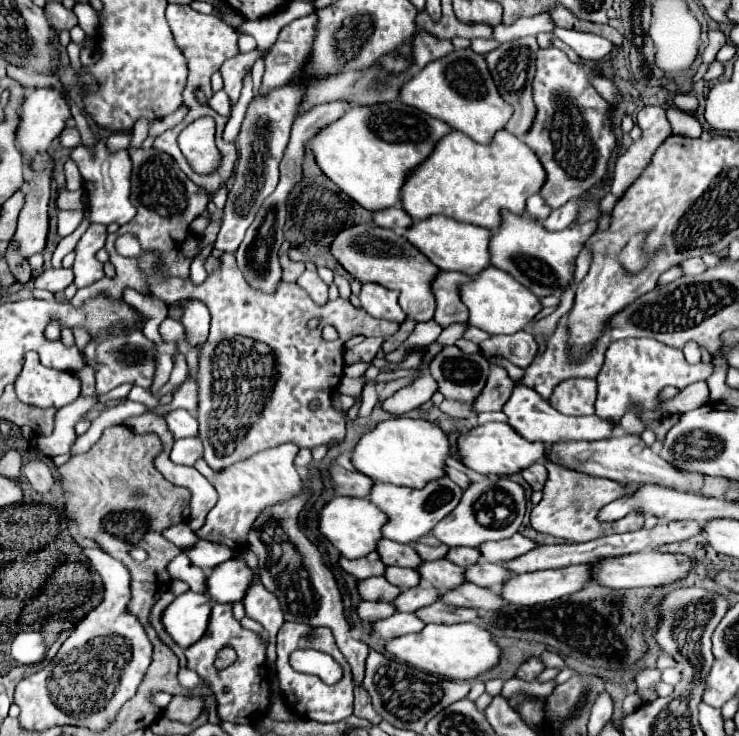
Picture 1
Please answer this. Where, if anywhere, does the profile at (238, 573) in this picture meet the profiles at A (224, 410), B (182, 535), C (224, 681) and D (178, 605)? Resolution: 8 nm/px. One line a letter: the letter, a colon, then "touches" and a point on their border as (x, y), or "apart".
A: apart
B: apart
C: touches (222, 602)
D: touches (208, 597)

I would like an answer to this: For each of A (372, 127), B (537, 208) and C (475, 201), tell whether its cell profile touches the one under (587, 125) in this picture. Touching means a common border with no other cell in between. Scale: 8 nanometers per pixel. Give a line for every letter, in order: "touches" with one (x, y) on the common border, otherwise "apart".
A: apart
B: touches (544, 201)
C: touches (539, 161)

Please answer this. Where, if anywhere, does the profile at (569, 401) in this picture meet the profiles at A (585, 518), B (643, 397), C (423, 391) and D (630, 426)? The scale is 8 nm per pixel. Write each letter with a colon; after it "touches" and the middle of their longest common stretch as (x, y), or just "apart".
A: apart
B: touches (596, 395)
C: apart
D: apart

